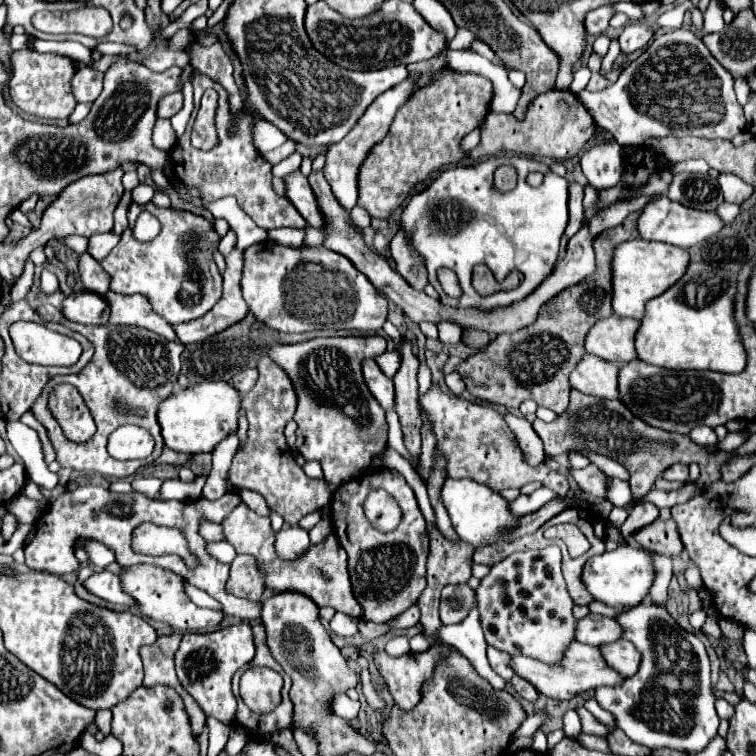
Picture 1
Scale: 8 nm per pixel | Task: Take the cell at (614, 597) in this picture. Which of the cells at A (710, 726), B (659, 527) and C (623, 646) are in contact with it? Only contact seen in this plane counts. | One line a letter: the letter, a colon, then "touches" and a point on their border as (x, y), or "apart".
A: touches (638, 603)
B: touches (639, 545)
C: apart

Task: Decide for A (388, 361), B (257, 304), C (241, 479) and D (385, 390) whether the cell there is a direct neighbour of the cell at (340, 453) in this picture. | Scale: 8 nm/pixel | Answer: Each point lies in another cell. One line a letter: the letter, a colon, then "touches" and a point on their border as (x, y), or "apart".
A: touches (381, 353)
B: touches (366, 333)
C: touches (288, 378)
D: touches (366, 385)

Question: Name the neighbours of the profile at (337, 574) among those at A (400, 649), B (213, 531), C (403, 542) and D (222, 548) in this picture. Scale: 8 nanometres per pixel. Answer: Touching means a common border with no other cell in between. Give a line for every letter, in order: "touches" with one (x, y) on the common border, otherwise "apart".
A: apart
B: touches (222, 532)
C: touches (348, 573)
D: touches (231, 545)

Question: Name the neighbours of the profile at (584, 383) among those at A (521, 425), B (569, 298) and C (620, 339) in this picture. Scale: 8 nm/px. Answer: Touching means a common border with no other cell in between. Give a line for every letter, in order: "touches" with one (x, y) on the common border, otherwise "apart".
A: apart
B: touches (573, 370)
C: touches (601, 358)

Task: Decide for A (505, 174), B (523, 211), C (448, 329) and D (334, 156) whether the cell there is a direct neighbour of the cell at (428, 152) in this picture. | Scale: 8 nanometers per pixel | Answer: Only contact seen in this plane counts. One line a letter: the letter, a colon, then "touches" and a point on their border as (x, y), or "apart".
A: apart
B: touches (451, 165)
C: apart
D: touches (373, 145)

